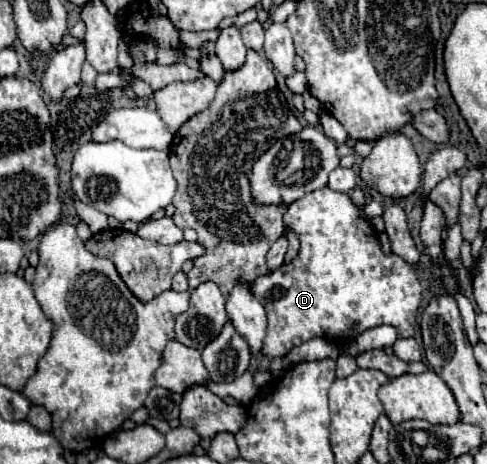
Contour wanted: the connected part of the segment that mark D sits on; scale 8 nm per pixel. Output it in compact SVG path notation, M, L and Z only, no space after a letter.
M329 187L307 193L287 207L283 221L287 229L299 235L299 255L289 265L281 265L279 269L269 271L267 275L257 277L251 283L251 293L265 307L269 319L267 337L263 343L263 353L269 359L283 357L293 347L313 337L325 337L327 341L343 347L345 343L355 341L363 331L379 327L383 323L395 325L399 329L399 337L413 337L417 313L423 301L421 283L415 271L409 269L409 265L401 257L385 255L381 251L377 231L371 227L369 219L363 217L363 211L353 205L347 193L339 193Z

